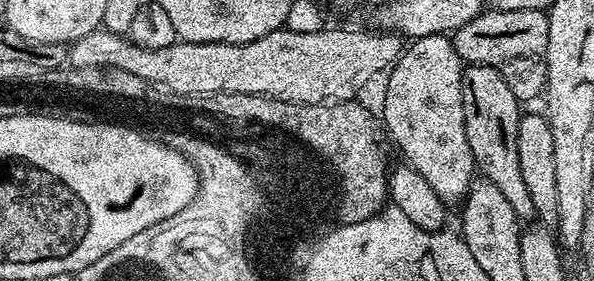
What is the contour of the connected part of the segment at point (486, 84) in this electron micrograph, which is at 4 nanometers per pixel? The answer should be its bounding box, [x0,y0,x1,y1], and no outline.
[462,65,536,220]

